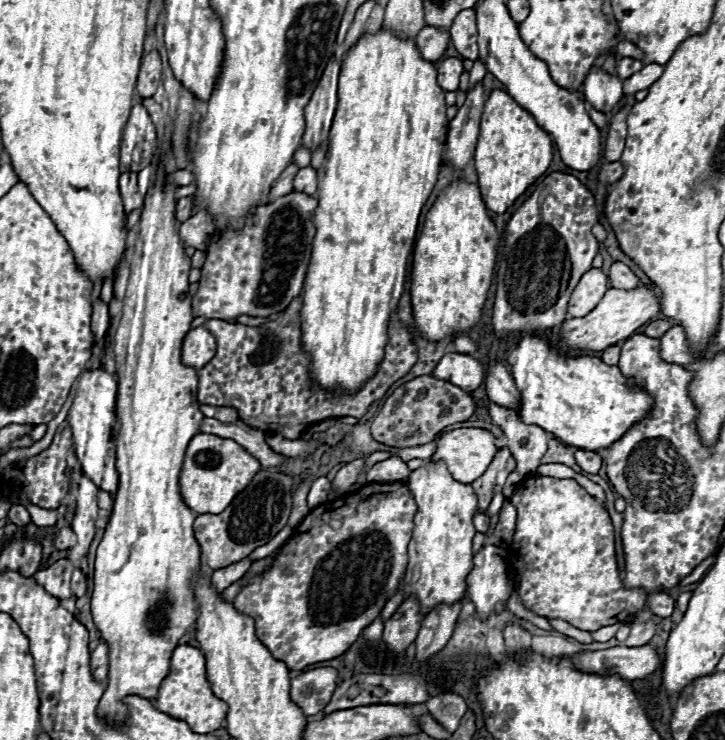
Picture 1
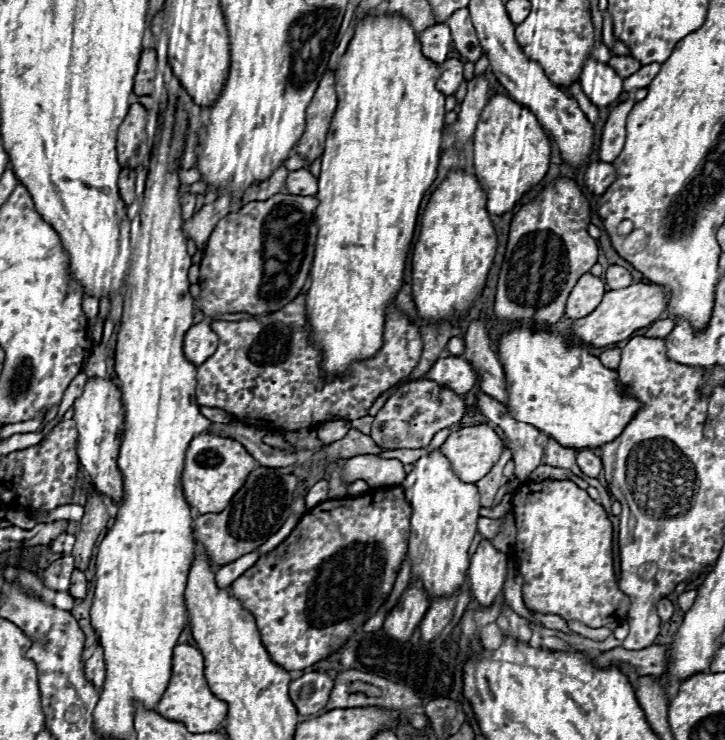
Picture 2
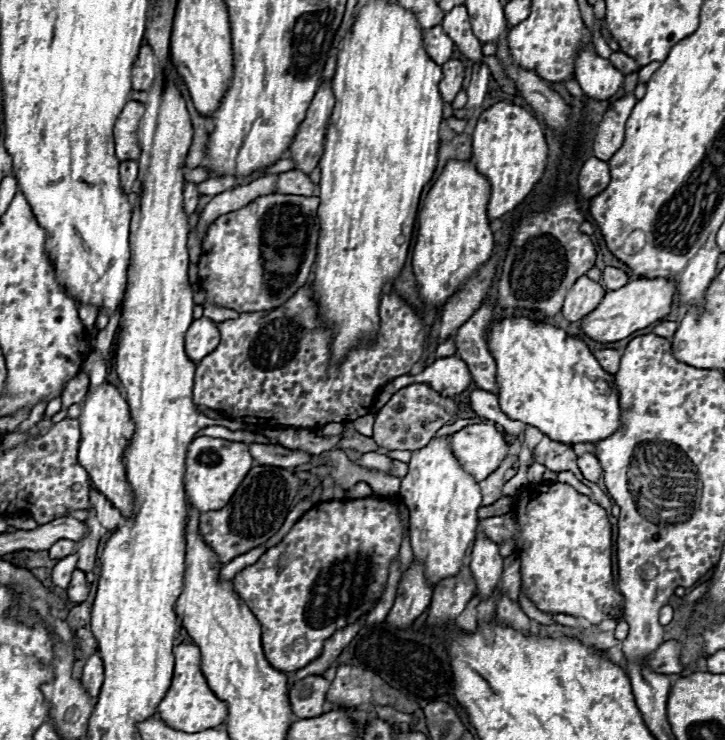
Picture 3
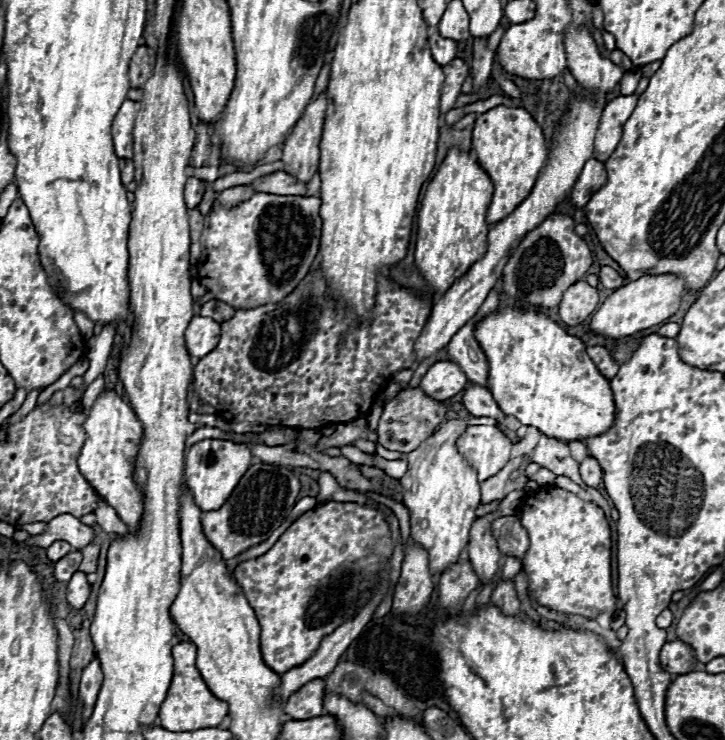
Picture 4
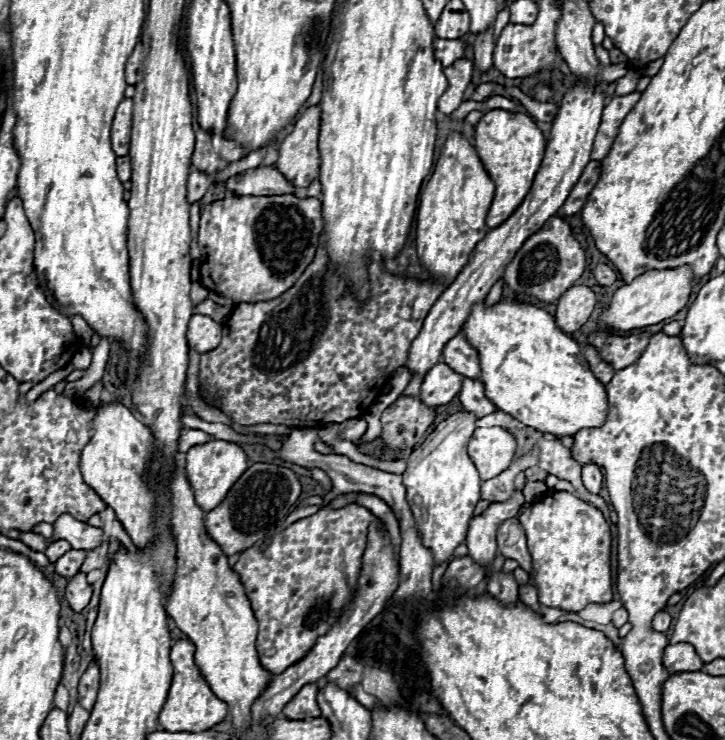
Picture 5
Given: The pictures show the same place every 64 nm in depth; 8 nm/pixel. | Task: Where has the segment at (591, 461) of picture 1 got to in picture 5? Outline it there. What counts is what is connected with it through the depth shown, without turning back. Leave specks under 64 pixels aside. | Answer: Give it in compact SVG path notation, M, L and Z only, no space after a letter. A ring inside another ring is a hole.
M584 464L582 466L582 480L584 480L584 486L588 492L592 494L598 494L600 488L602 488L602 472L600 472L600 466L596 464Z

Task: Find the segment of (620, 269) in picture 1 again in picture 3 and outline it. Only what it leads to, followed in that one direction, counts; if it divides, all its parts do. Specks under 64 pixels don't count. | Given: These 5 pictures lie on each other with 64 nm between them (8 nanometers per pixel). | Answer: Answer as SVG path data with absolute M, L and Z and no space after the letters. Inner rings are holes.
M606 266L604 272L602 272L602 284L604 284L606 290L618 290L618 288L628 284L628 274L620 268Z

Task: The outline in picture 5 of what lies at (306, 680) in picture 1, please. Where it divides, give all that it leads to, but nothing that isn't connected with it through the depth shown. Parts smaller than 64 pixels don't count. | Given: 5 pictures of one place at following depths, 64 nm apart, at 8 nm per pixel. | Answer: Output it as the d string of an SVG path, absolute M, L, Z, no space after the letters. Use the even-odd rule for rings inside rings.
M316 682L304 686L304 688L284 706L282 714L284 714L288 720L318 718L318 716L320 716L320 708L318 708L318 702L316 702L318 690L320 690L320 686L318 686Z

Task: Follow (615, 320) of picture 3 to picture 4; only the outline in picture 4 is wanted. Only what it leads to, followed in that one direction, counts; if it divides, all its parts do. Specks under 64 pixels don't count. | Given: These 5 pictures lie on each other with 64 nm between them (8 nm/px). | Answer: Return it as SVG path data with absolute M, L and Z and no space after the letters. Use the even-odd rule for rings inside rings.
M656 274L656 276L642 276L634 282L624 284L622 288L614 290L604 304L596 310L596 314L590 318L590 330L594 334L602 334L610 340L620 340L624 336L630 336L634 332L640 332L644 328L650 328L654 324L660 324L676 314L680 308L684 294L684 280L674 274Z

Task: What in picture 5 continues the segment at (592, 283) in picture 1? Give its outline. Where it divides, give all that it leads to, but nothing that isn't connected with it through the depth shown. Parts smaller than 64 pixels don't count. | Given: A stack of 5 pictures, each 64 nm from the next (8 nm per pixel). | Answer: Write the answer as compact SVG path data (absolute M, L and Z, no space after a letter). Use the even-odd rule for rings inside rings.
M588 286L568 288L558 300L558 310L556 310L558 328L564 330L566 334L572 334L590 318L596 304L598 298Z

